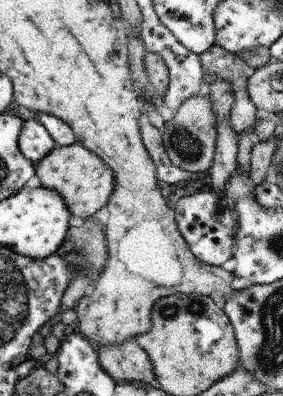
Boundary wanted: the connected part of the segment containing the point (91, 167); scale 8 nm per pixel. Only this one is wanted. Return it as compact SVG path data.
M78 142L55 147L35 167L41 186L57 191L66 202L70 213L84 220L92 218L102 207L107 206L115 190L115 175L111 167Z

